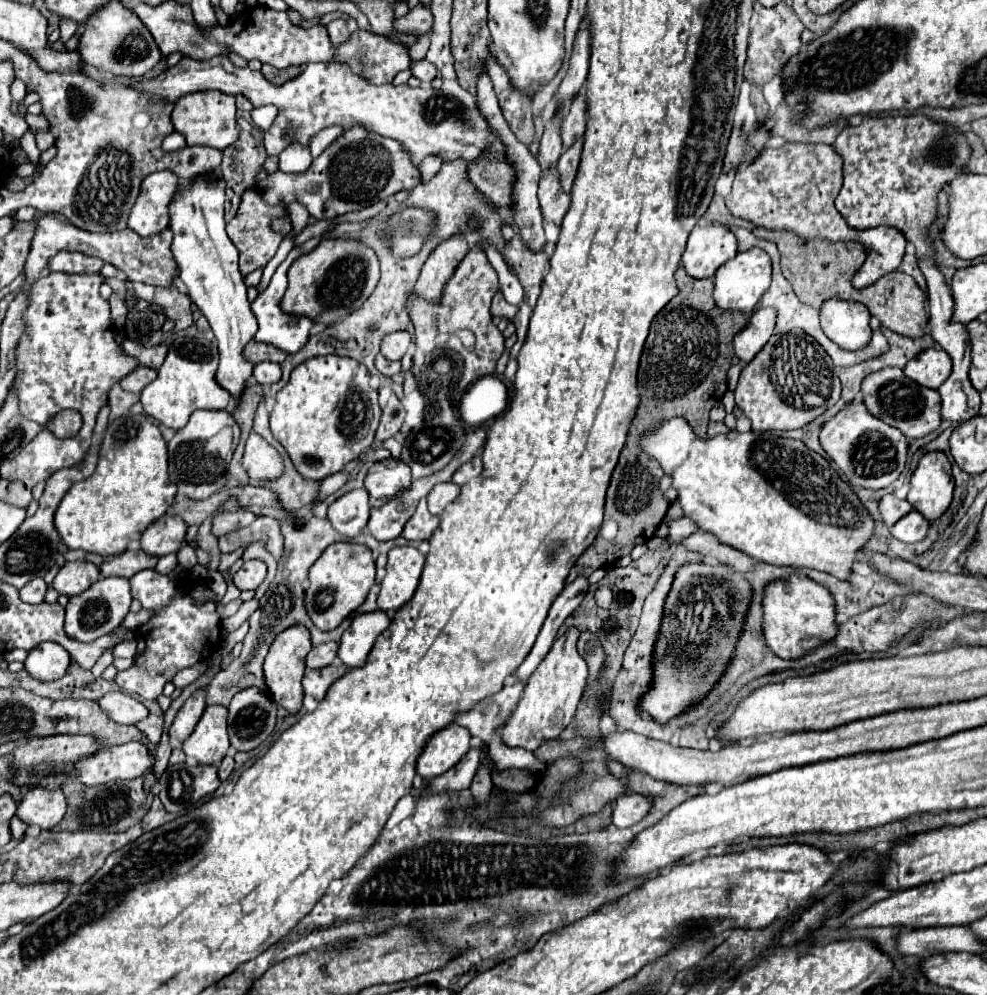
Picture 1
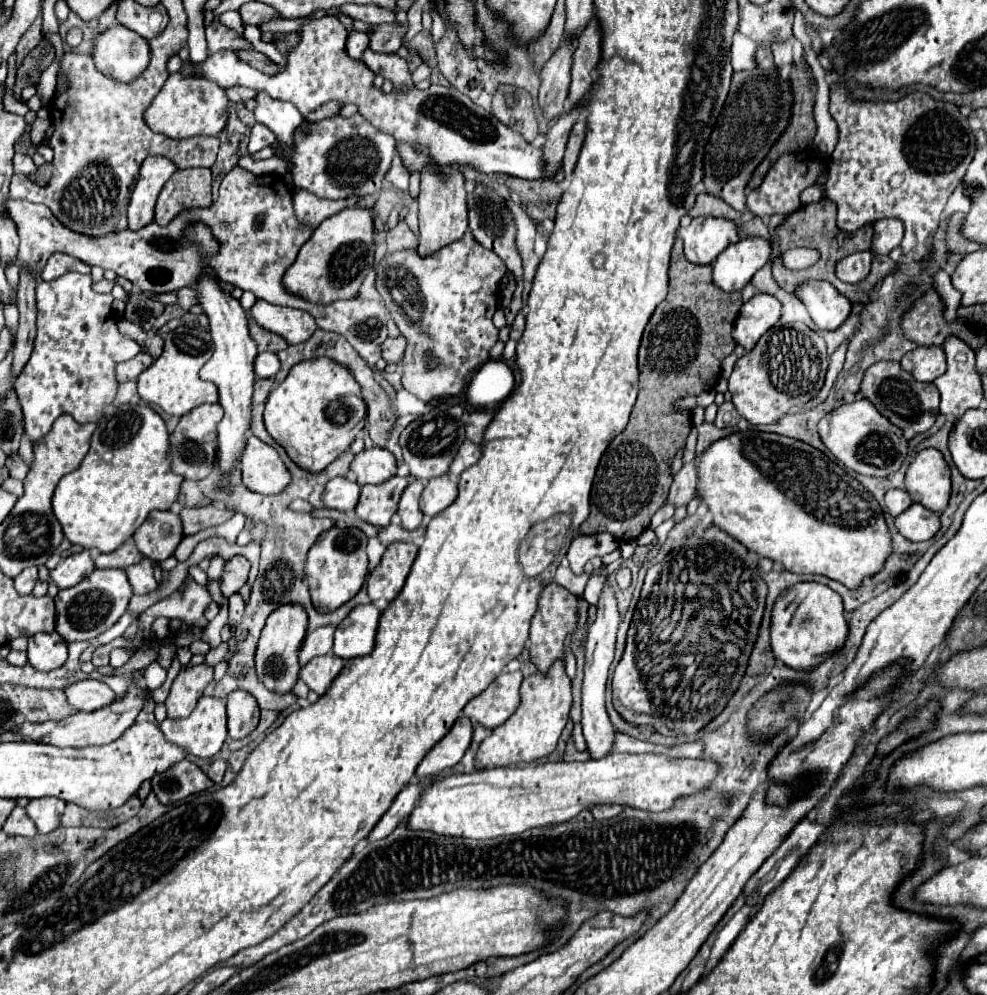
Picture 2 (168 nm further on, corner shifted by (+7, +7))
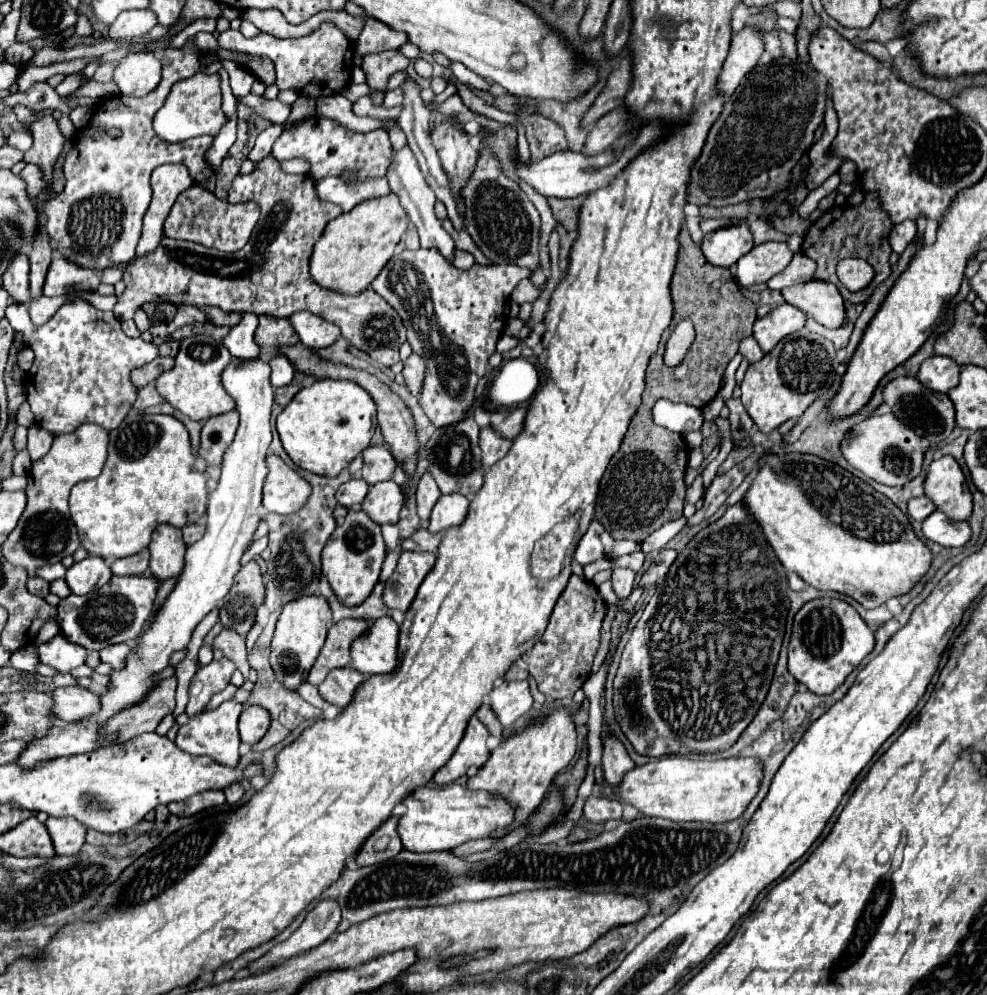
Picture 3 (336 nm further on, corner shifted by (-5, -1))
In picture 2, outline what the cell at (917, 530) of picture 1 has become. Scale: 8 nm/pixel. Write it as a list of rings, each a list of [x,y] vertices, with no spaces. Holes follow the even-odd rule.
[[[914,503],[896,517],[896,527],[910,541],[928,541],[940,529],[940,515],[928,511],[920,503]]]

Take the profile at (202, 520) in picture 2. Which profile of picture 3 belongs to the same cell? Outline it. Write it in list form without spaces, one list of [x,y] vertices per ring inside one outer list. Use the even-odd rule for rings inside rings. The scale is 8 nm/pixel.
[[[192,523],[188,527],[182,527],[182,533],[184,533],[186,545],[192,545],[192,543],[196,543],[196,539],[200,539],[204,535],[204,523]]]

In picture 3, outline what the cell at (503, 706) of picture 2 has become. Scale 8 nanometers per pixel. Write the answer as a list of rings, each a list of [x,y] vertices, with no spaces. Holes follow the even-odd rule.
[[[506,681],[490,693],[490,707],[502,727],[510,727],[532,707],[528,681]]]

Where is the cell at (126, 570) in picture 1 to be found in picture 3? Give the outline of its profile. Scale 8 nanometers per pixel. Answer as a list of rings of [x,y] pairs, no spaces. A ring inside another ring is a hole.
[[[148,549],[136,553],[136,555],[130,555],[130,557],[124,557],[124,559],[116,559],[110,569],[114,575],[144,575],[148,571],[148,563],[150,563],[150,553]]]

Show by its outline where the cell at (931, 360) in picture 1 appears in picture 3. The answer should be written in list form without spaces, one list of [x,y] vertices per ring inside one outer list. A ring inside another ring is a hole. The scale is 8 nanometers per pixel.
[[[930,357],[920,365],[918,381],[938,393],[948,393],[952,387],[956,387],[960,375],[960,365],[956,365],[950,357]]]

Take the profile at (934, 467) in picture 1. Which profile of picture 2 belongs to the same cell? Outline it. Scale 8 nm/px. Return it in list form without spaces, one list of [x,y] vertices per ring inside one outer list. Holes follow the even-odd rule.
[[[922,449],[906,471],[906,491],[914,503],[942,513],[948,507],[950,467],[938,449]]]

